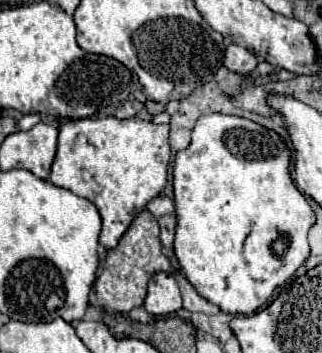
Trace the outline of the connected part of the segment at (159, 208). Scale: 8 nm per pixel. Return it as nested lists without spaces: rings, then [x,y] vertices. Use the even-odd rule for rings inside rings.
[[[159,194],[147,204],[147,210],[159,220],[161,226],[161,244],[165,248],[173,248],[173,234],[175,234],[175,206],[173,200],[165,194]]]

